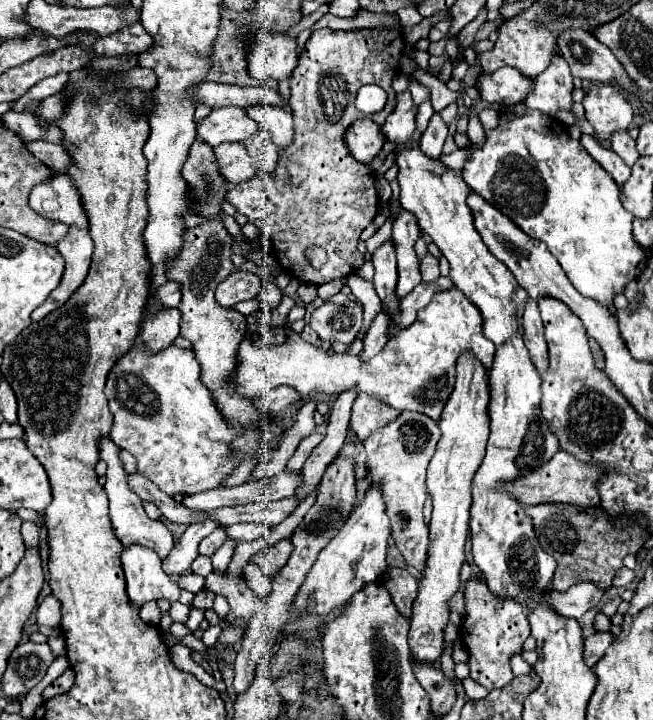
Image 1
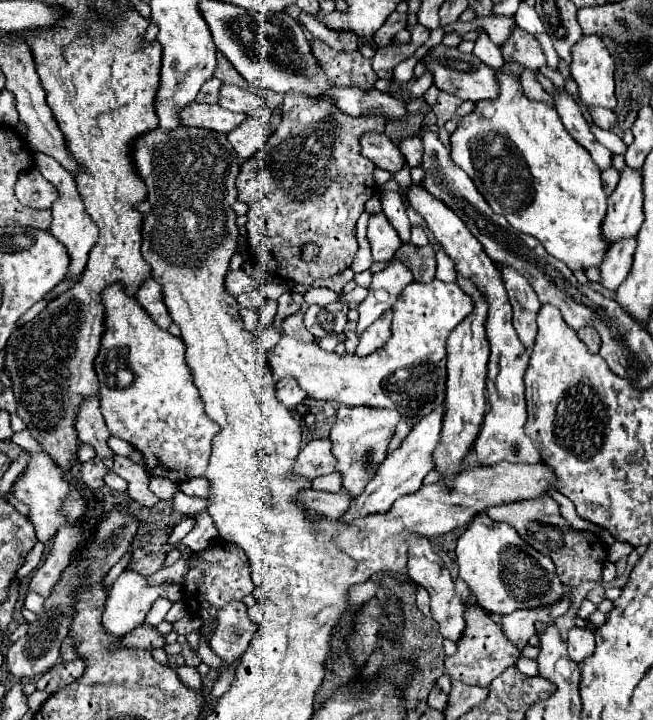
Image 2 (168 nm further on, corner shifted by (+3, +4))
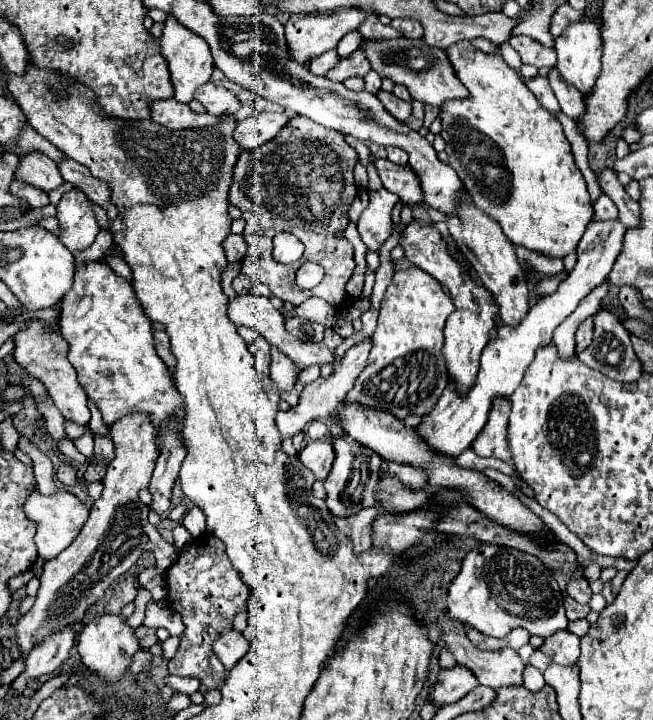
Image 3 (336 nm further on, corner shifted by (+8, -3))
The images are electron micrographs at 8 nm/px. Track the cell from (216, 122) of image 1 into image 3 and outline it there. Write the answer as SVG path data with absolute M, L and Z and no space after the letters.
M174 98L168 100L154 100L150 102L150 118L166 126L170 130L184 130L184 128L204 128L216 124L216 118L210 114L196 114L190 110L188 104L182 104Z

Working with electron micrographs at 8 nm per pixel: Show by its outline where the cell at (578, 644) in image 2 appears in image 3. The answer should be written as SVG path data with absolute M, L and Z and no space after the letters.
M560 630L554 636L544 638L544 644L538 650L550 656L556 664L572 666L578 662L580 656L580 638L570 634L568 630Z

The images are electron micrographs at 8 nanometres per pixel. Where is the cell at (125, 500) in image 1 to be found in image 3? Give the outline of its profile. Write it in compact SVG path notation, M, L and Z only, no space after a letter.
M28 320L26 328L14 336L16 362L48 388L48 394L52 396L56 408L62 412L64 418L86 426L90 422L90 410L86 406L86 392L78 384L76 370L68 362L66 356L68 356L68 342L62 338L62 334L46 328L46 324L42 320Z

